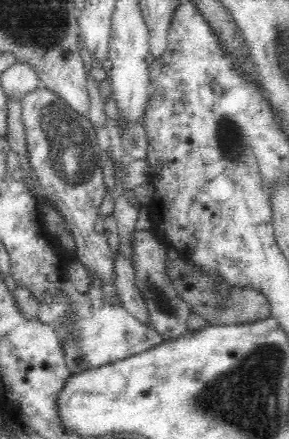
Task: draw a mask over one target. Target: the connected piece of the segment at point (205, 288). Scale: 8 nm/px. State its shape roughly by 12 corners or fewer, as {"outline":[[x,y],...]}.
{"outline":[[182,258],[166,259],[174,291],[208,325],[270,317],[268,298],[233,286],[219,297],[212,279]]}

